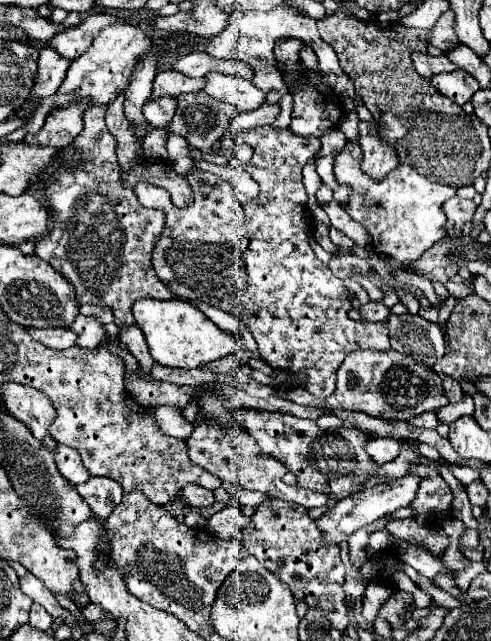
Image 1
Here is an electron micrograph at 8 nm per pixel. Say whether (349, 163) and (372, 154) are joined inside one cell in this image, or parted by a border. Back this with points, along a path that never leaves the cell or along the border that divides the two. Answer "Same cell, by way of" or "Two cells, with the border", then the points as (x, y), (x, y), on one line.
Two cells, with the border (358, 143), (362, 150), (361, 172), (366, 177), (371, 178), (371, 180), (378, 183), (382, 182), (389, 175), (389, 172), (392, 172), (400, 165)

